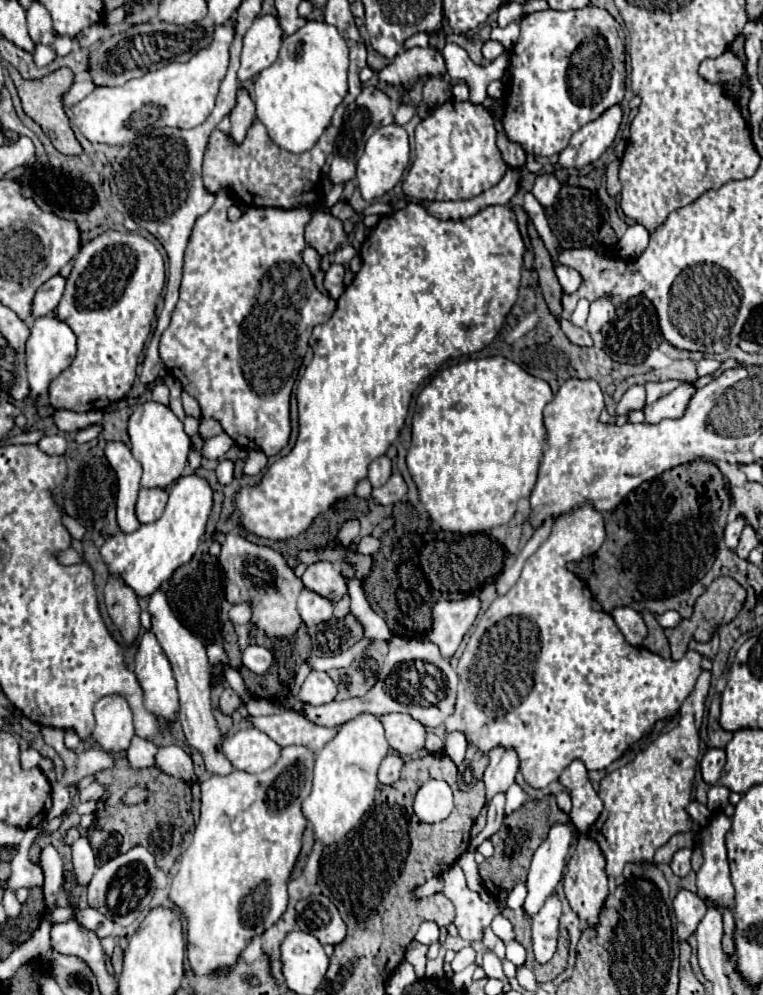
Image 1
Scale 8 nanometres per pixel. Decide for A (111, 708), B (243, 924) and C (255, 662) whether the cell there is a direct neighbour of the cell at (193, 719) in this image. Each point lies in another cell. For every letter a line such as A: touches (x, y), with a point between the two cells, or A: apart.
A: apart
B: touches (222, 775)
C: apart

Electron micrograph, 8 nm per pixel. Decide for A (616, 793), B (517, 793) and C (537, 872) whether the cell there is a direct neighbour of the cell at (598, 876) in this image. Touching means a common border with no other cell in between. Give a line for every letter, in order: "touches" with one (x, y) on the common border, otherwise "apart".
A: touches (602, 854)
B: apart
C: touches (565, 864)

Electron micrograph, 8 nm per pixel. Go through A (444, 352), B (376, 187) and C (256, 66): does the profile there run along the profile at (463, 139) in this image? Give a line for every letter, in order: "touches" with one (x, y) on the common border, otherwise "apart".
A: touches (414, 200)
B: touches (405, 172)
C: apart

